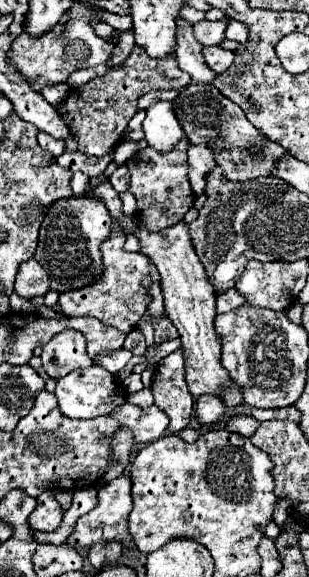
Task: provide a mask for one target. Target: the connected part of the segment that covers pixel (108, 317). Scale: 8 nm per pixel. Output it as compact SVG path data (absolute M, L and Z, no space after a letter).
M111 232L111 236L99 248L103 256L101 276L89 286L59 294L59 306L65 316L93 316L103 324L117 328L123 334L129 334L131 330L137 328L139 320L143 318L147 306L153 300L149 290L143 286L143 278L149 276L149 260L141 252L125 252L123 244L125 244L125 234Z

